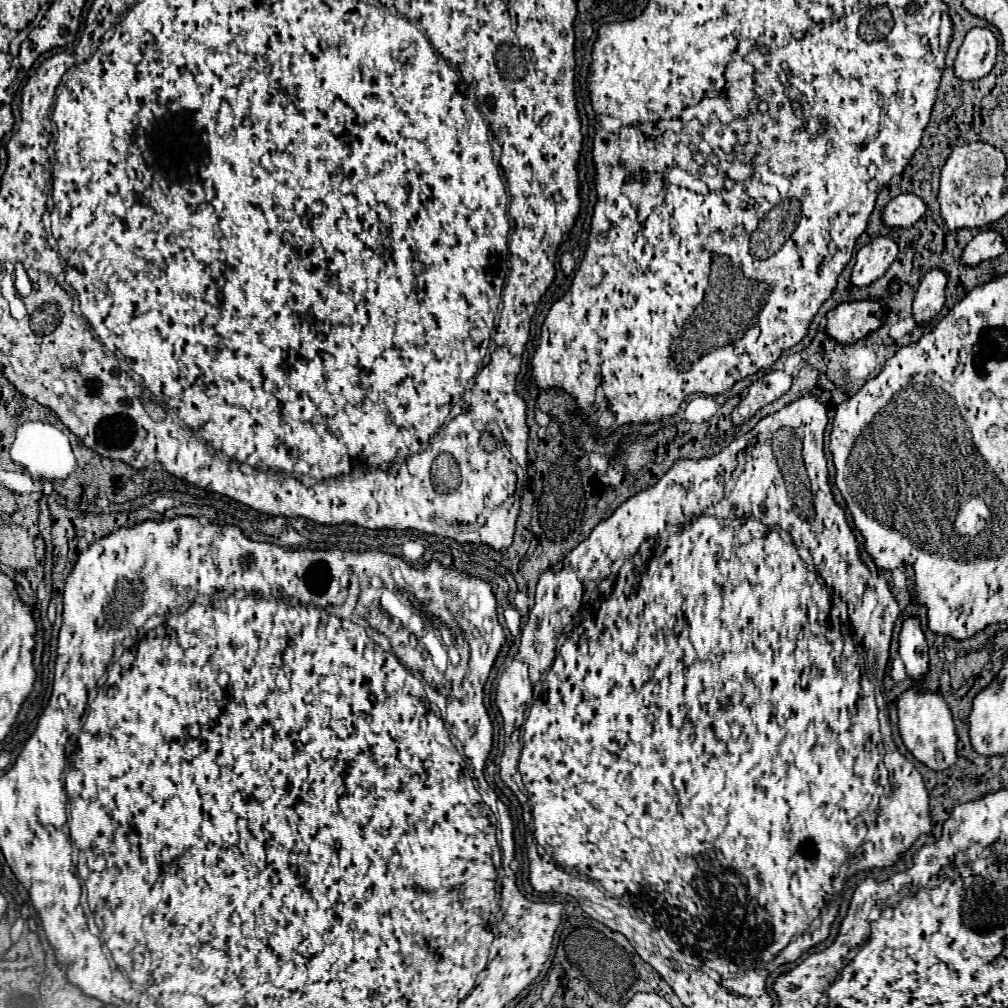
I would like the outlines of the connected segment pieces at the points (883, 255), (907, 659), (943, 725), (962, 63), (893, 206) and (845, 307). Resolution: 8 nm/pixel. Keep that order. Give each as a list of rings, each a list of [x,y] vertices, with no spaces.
[[[876,237],[856,253],[856,265],[850,281],[856,287],[868,287],[880,279],[898,255],[898,245],[888,237]]]
[[[918,617],[904,619],[898,643],[900,643],[900,655],[906,665],[908,677],[922,679],[928,671],[928,645],[920,629]]]
[[[912,687],[898,695],[896,713],[898,713],[898,729],[904,739],[904,745],[920,763],[924,763],[934,771],[948,769],[950,765],[956,763],[958,737],[954,729],[952,711],[948,709],[942,693],[932,693],[932,691],[922,691],[918,687]]]
[[[974,27],[968,31],[958,57],[954,61],[954,73],[962,81],[978,81],[988,75],[996,63],[996,37],[990,29]]]
[[[912,193],[894,197],[882,211],[882,223],[892,229],[908,229],[926,213],[926,205]]]
[[[866,299],[840,303],[826,313],[826,335],[842,345],[852,345],[882,325],[882,303]]]

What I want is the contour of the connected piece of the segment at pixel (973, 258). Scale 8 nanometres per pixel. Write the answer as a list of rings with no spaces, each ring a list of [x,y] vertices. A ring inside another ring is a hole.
[[[984,229],[966,245],[966,249],[962,251],[960,263],[966,267],[976,267],[980,261],[994,259],[1004,251],[1006,251],[1006,245],[1002,235],[994,229]]]

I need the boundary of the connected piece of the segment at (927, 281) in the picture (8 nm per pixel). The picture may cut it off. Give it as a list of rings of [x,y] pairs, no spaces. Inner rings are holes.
[[[932,269],[920,281],[912,303],[912,317],[918,325],[934,319],[944,307],[944,289],[946,289],[946,273],[940,269]]]

